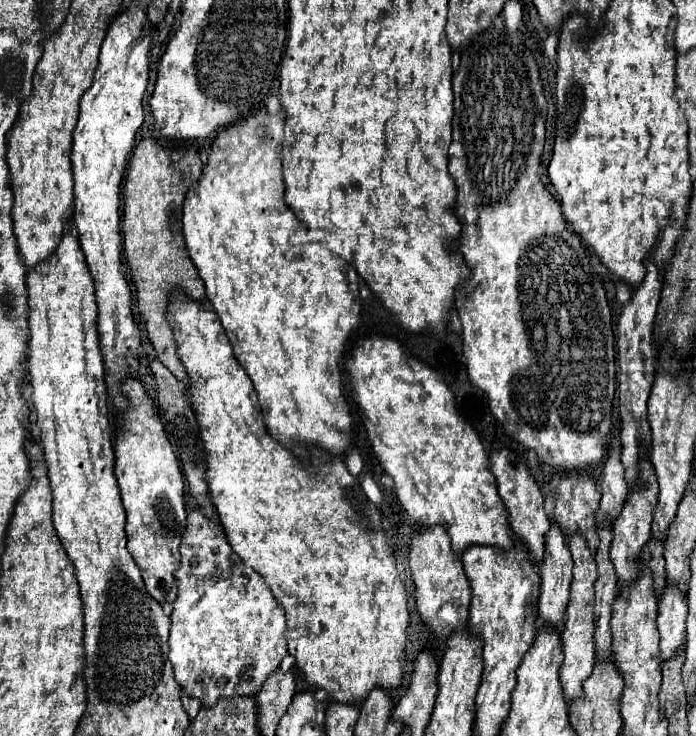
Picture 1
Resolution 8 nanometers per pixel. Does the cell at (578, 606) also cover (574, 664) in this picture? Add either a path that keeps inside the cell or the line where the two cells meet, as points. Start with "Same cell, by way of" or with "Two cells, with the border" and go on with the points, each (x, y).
Same cell, by way of (586, 638), (570, 657), (575, 663)

